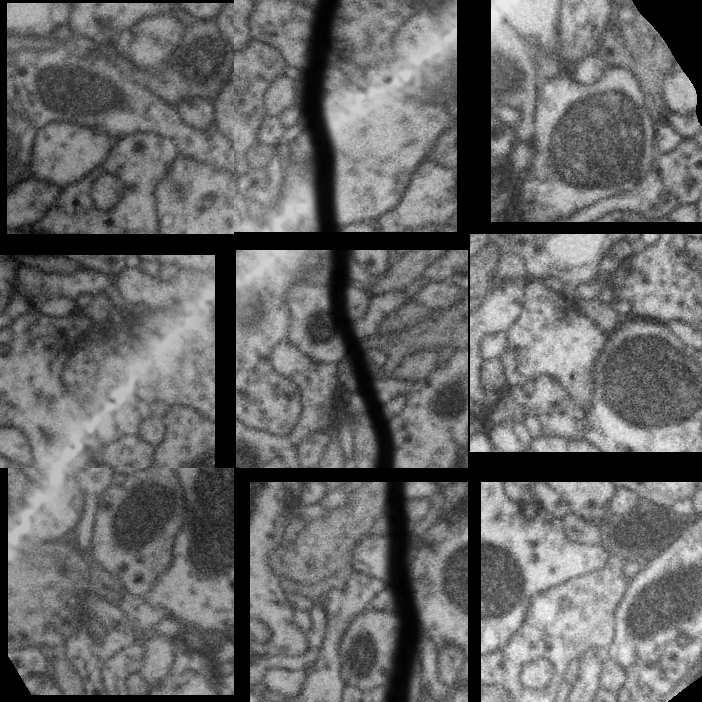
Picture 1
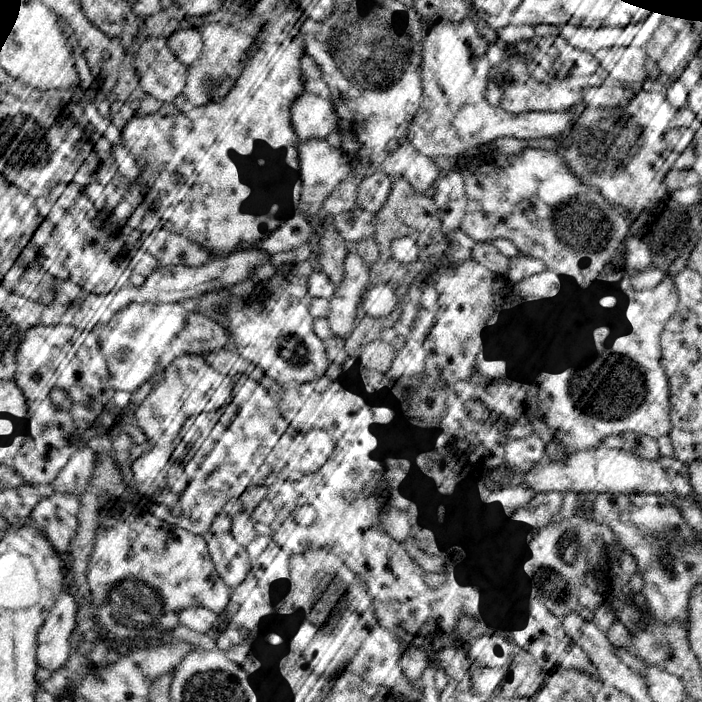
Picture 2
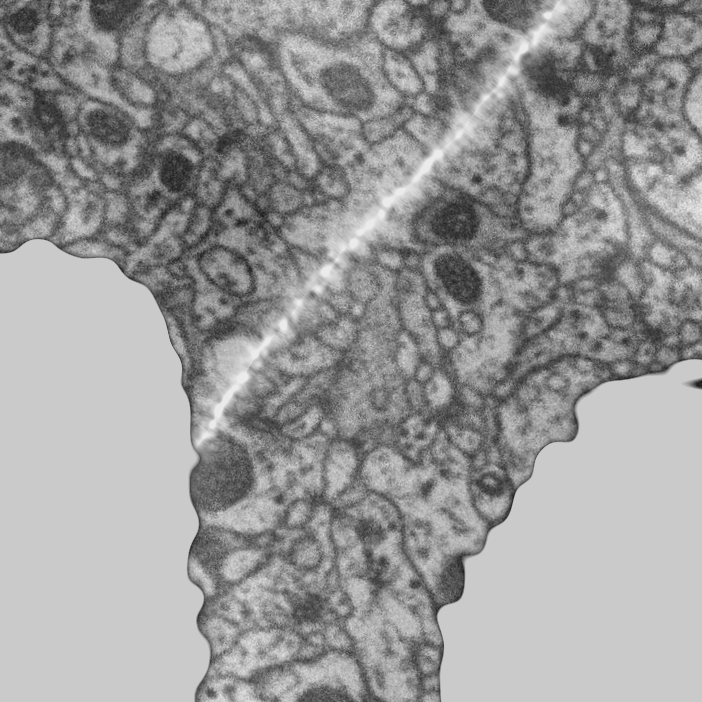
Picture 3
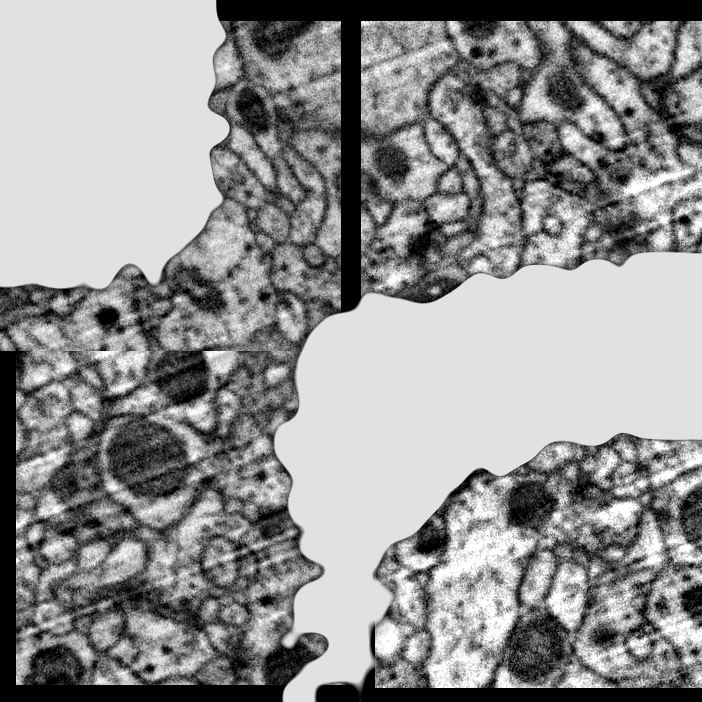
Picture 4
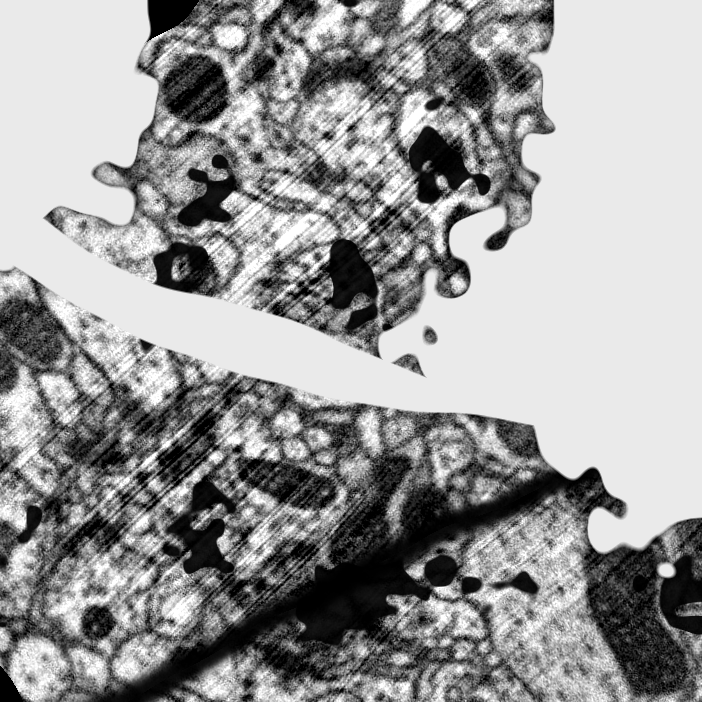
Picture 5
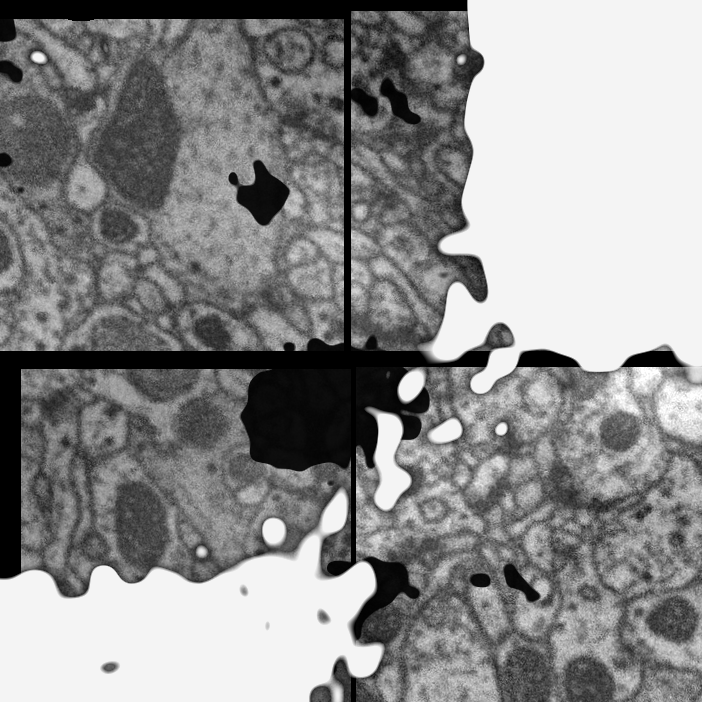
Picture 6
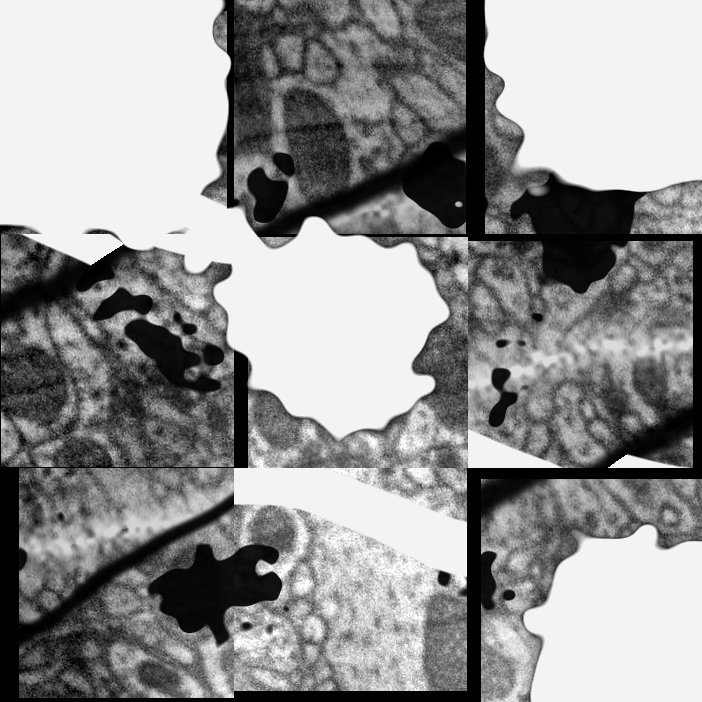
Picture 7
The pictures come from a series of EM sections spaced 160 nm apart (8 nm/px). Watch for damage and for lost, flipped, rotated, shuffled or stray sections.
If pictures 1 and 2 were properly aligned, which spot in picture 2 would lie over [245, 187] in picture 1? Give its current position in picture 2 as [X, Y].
[154, 298]

